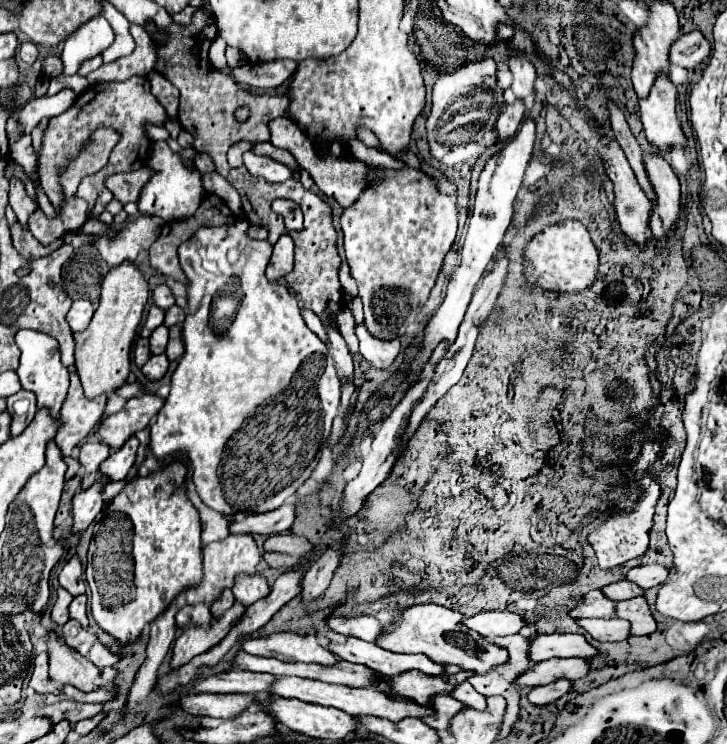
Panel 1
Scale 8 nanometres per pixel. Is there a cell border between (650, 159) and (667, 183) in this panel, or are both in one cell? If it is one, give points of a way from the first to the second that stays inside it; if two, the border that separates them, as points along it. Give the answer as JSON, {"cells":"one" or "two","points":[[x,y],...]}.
{"cells":"one","points":[[656,172]]}

